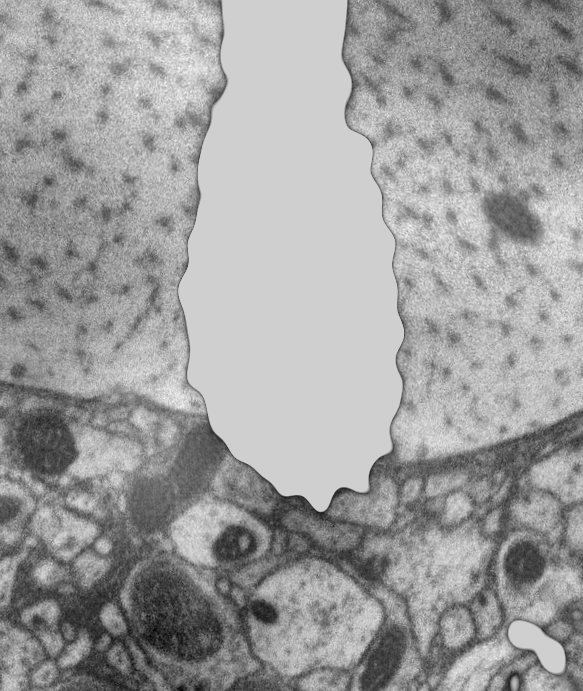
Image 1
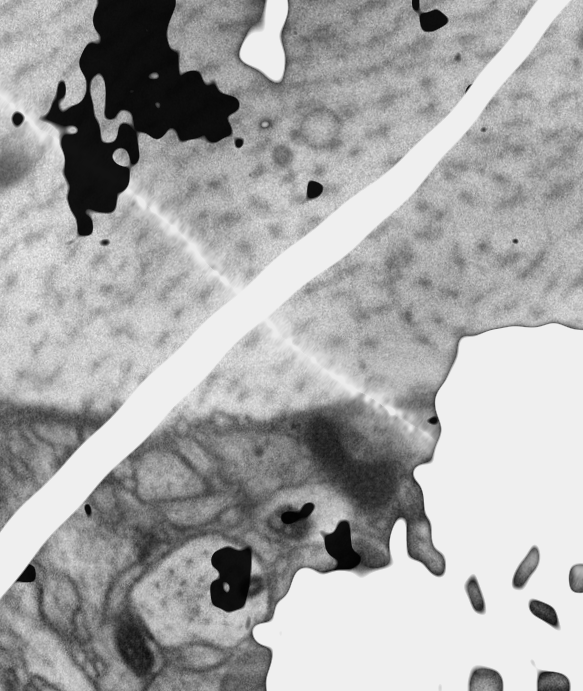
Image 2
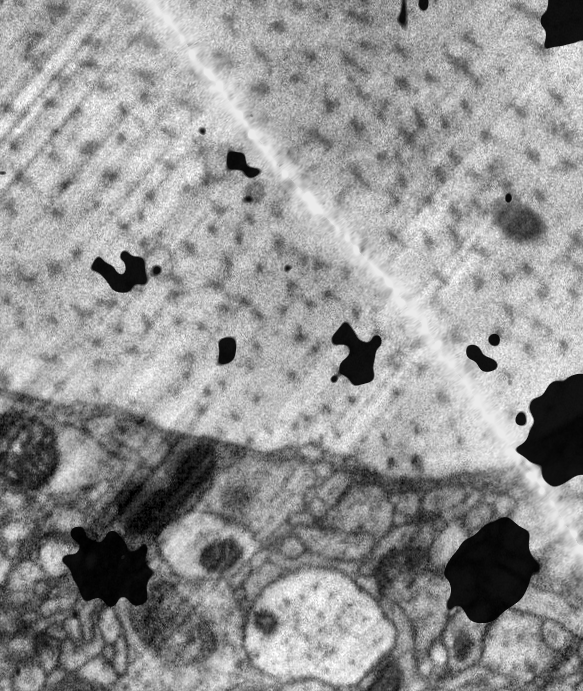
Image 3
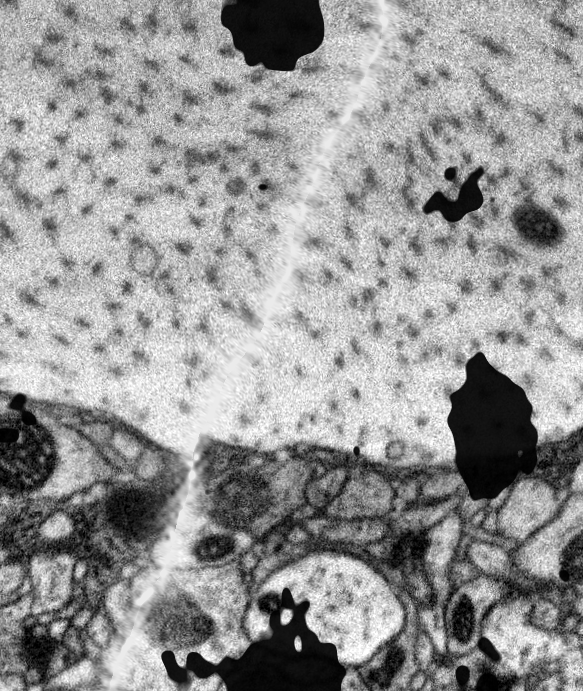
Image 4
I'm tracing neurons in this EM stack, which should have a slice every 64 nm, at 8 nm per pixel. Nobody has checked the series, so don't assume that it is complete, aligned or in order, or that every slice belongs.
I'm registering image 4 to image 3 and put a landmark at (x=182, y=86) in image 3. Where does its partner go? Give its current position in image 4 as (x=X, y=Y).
(x=162, y=96)

